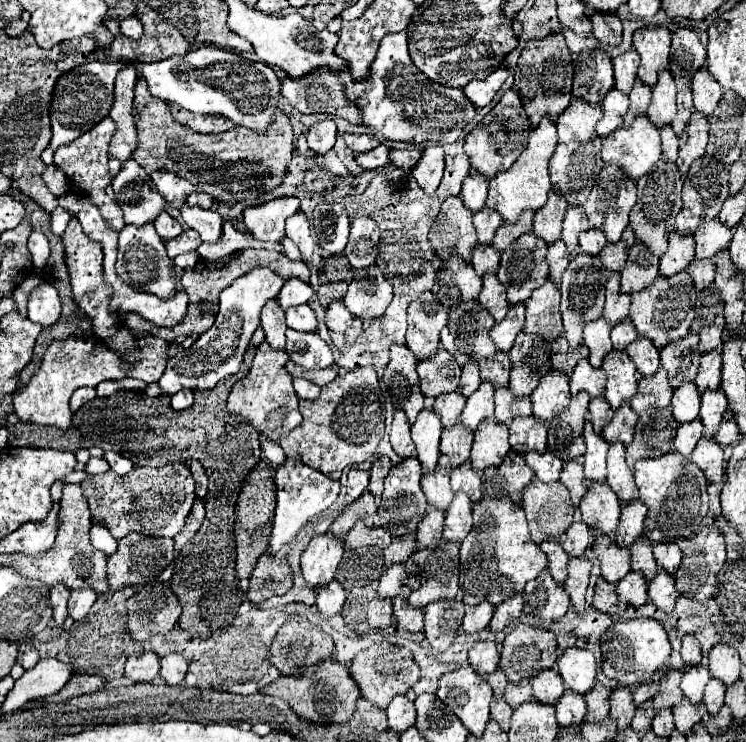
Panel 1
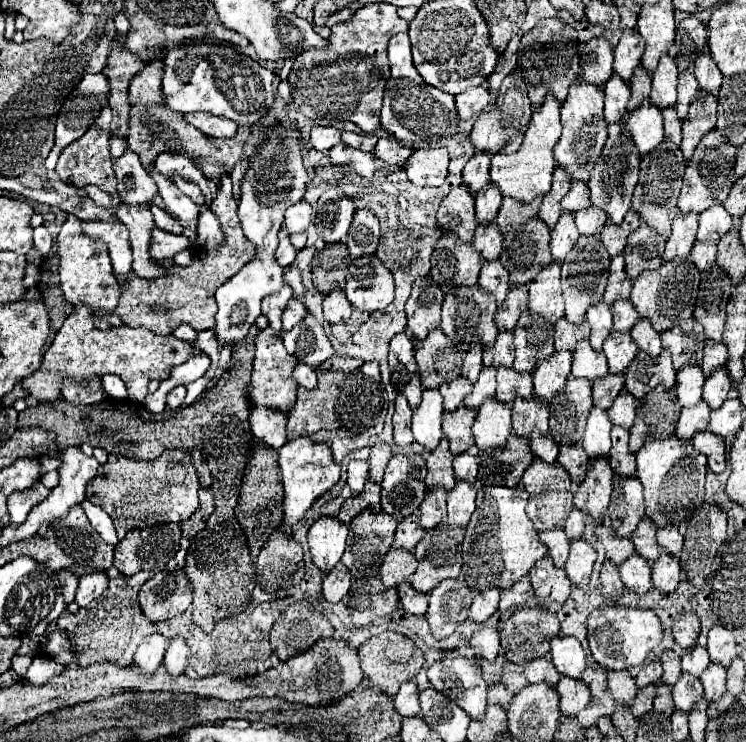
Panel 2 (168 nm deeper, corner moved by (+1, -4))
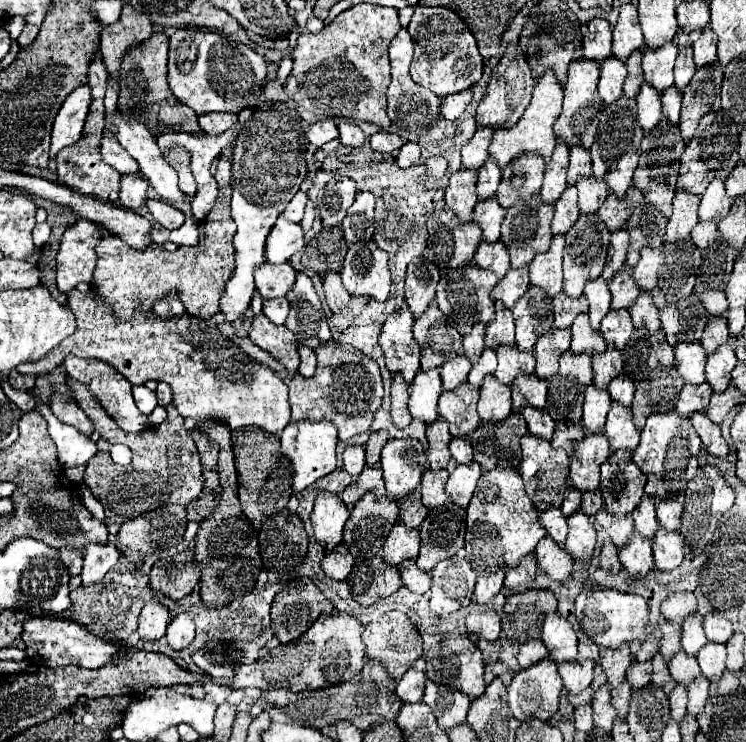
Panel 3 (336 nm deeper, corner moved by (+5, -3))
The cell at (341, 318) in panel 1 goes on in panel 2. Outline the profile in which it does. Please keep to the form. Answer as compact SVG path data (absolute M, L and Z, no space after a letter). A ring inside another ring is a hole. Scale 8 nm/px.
M342 289L330 291L330 295L324 297L324 317L330 325L344 323L352 313L352 305L348 303L346 295Z

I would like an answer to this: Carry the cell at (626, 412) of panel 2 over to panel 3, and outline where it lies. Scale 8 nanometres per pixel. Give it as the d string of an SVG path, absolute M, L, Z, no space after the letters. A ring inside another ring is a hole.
M620 374L616 376L610 384L608 384L608 392L612 396L612 400L624 404L624 406L630 406L632 400L634 400L634 384L630 380L630 376L626 374Z

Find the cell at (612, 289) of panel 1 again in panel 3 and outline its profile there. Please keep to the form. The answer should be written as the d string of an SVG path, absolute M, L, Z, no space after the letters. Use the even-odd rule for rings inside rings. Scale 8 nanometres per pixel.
M620 228L618 232L612 232L612 238L610 238L606 266L604 266L604 272L602 272L602 278L606 282L612 280L612 276L626 262L626 250L628 250L628 232L626 232L626 228Z

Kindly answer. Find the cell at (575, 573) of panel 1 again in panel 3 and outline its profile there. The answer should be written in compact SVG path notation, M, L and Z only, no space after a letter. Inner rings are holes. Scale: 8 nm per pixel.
M580 510L568 516L568 538L566 538L566 552L580 560L580 562L590 562L590 556L594 552L594 544L596 544L596 530L594 524L588 520L588 516Z

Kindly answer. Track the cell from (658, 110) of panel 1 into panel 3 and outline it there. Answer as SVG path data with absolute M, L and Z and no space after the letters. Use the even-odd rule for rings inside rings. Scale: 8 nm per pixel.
M666 42L664 46L650 50L646 48L642 56L642 68L644 78L648 84L652 84L658 92L664 92L674 84L674 62L676 62L678 48L674 42Z

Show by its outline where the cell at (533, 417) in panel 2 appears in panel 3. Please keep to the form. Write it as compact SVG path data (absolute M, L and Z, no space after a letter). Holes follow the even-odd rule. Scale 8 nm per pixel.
M518 376L512 384L512 410L520 412L524 406L534 406L534 408L544 408L546 404L546 392L548 392L548 382L538 380L538 376Z

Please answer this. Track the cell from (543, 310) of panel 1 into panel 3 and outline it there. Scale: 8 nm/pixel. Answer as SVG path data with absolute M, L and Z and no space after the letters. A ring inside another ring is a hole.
M554 236L550 250L538 254L530 262L530 284L540 286L550 296L556 296L562 290L562 252L564 236Z

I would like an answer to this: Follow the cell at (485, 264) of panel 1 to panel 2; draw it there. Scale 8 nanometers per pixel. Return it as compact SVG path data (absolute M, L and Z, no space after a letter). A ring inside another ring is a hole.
M492 223L492 225L478 225L472 245L482 255L484 261L498 259L500 249L502 249L502 235L500 235L496 223Z

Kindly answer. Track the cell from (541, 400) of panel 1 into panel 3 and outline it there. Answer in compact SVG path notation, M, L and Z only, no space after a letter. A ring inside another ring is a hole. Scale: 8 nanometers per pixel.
M552 330L538 338L536 350L536 376L550 378L558 372L558 358L570 348L570 330Z

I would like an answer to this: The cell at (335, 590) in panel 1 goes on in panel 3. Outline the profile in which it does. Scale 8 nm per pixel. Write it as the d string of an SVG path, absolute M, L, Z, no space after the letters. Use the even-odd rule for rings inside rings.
M338 544L338 548L326 552L322 558L322 570L326 572L326 576L334 580L344 580L350 574L352 564L354 564L354 558L344 544Z

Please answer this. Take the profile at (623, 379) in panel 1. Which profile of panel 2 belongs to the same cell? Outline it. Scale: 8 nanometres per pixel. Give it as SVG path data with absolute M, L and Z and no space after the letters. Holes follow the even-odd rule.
M610 333L610 337L604 343L604 355L608 359L608 369L612 375L624 373L624 369L630 365L630 361L636 357L638 347L634 345L630 333Z

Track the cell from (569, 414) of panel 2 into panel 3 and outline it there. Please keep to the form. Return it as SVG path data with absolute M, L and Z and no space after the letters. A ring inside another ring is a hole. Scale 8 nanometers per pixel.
M566 350L560 356L558 376L550 378L548 412L554 422L578 424L582 418L584 390L592 382L592 356L574 356Z

